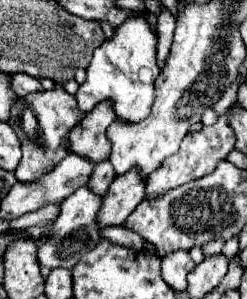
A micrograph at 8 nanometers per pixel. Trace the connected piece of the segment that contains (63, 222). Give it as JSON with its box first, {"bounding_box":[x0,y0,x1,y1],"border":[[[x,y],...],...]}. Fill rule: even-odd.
{"bounding_box":[36,188,102,268],"border":[[[78,188],[72,196],[68,196],[62,202],[62,212],[58,214],[56,222],[52,224],[52,236],[48,236],[48,240],[36,240],[38,246],[38,264],[42,268],[74,268],[80,260],[80,256],[84,256],[86,252],[90,252],[98,240],[100,240],[100,232],[98,232],[98,224],[96,224],[96,212],[100,208],[102,200],[100,196],[96,196],[94,192],[90,192],[88,188]]]}

